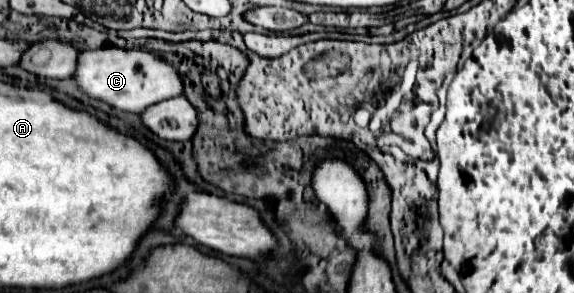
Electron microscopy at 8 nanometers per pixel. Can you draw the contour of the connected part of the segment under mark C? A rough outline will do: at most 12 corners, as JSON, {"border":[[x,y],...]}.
{"border":[[141,49],[79,53],[87,97],[127,113],[177,97],[175,67]]}

